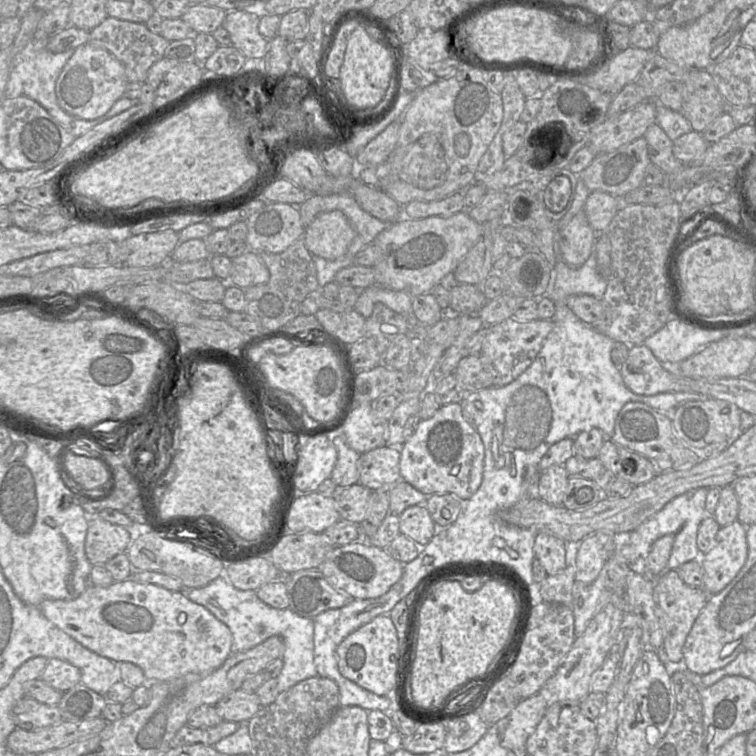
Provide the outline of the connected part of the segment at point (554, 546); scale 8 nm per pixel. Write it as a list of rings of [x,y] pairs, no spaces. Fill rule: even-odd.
[[[537,532],[534,555],[545,568],[548,576],[564,569],[569,560],[570,545],[561,538],[546,532]]]

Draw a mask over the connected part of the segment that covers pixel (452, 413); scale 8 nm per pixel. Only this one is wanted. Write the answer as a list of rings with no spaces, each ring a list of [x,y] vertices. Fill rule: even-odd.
[[[461,403],[442,405],[431,418],[421,420],[414,434],[399,449],[402,480],[426,496],[451,494],[461,501],[467,501],[482,483],[484,444],[474,425],[463,416]]]

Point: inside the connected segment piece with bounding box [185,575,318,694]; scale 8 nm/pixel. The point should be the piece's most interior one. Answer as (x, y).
(251, 621)

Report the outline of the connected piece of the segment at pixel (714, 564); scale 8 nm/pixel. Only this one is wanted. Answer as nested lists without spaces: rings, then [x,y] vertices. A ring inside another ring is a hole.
[[[736,520],[727,526],[720,527],[711,549],[700,556],[704,571],[703,589],[714,595],[722,591],[741,571],[748,557],[748,544],[746,538],[747,527]]]

